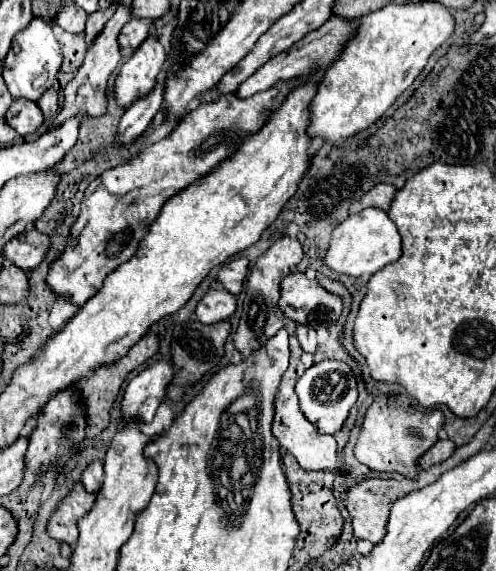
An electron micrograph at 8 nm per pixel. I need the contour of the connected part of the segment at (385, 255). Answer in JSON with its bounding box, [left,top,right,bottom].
[325,208,401,276]

